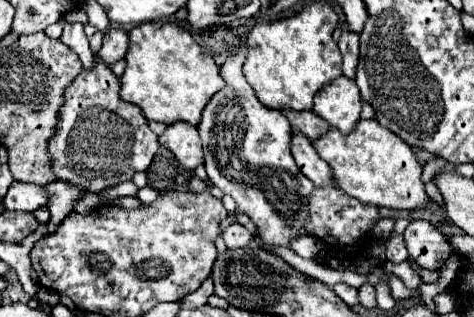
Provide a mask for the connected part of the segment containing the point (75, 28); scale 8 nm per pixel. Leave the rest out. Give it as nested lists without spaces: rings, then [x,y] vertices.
[[[67,23],[61,39],[67,47],[71,47],[79,55],[85,69],[91,69],[95,65],[95,55],[89,49],[89,39],[87,39],[81,23]]]

